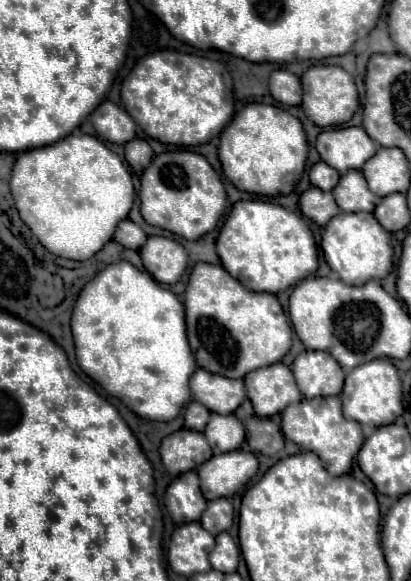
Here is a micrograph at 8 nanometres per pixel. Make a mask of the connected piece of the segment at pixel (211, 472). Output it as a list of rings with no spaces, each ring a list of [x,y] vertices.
[[[230,451],[214,455],[198,469],[200,489],[208,501],[232,497],[258,473],[258,459],[254,453]]]

